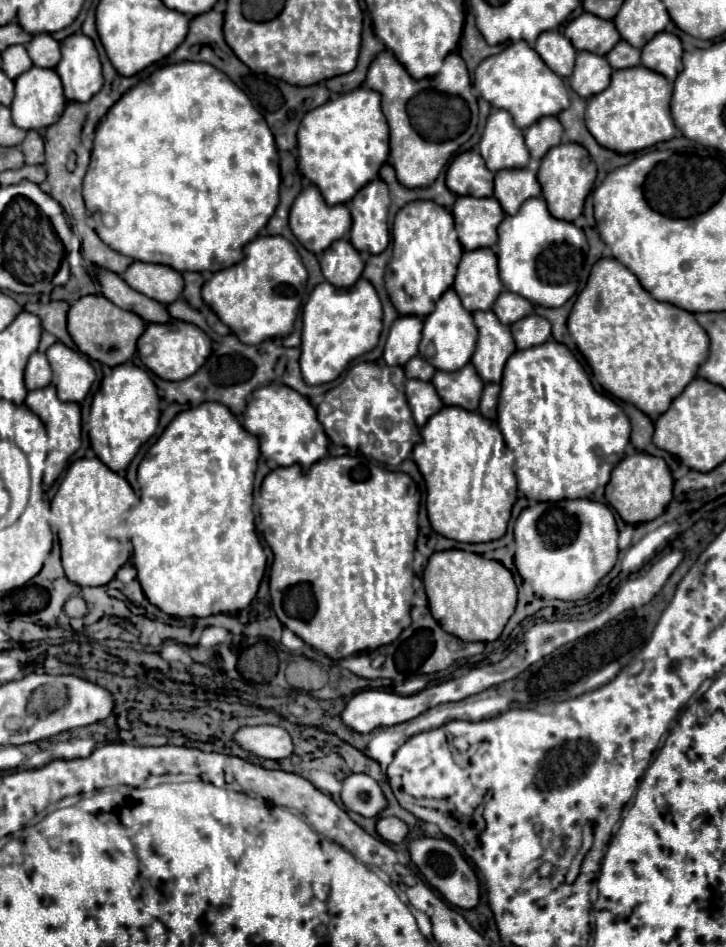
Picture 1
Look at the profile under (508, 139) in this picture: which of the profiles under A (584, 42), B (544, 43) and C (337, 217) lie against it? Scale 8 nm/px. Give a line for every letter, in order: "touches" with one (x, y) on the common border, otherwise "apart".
A: apart
B: apart
C: apart

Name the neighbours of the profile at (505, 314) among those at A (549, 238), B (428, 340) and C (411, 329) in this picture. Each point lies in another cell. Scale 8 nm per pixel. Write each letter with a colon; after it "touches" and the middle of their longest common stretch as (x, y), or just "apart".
A: touches (520, 294)
B: apart
C: apart

